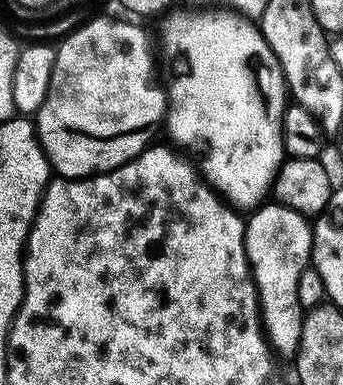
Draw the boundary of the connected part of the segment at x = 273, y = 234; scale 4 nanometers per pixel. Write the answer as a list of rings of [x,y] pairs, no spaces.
[[[258,205],[245,223],[245,254],[261,300],[261,319],[267,337],[279,349],[296,353],[301,342],[303,309],[299,302],[299,278],[310,265],[313,253],[313,228],[310,219],[290,206]]]

